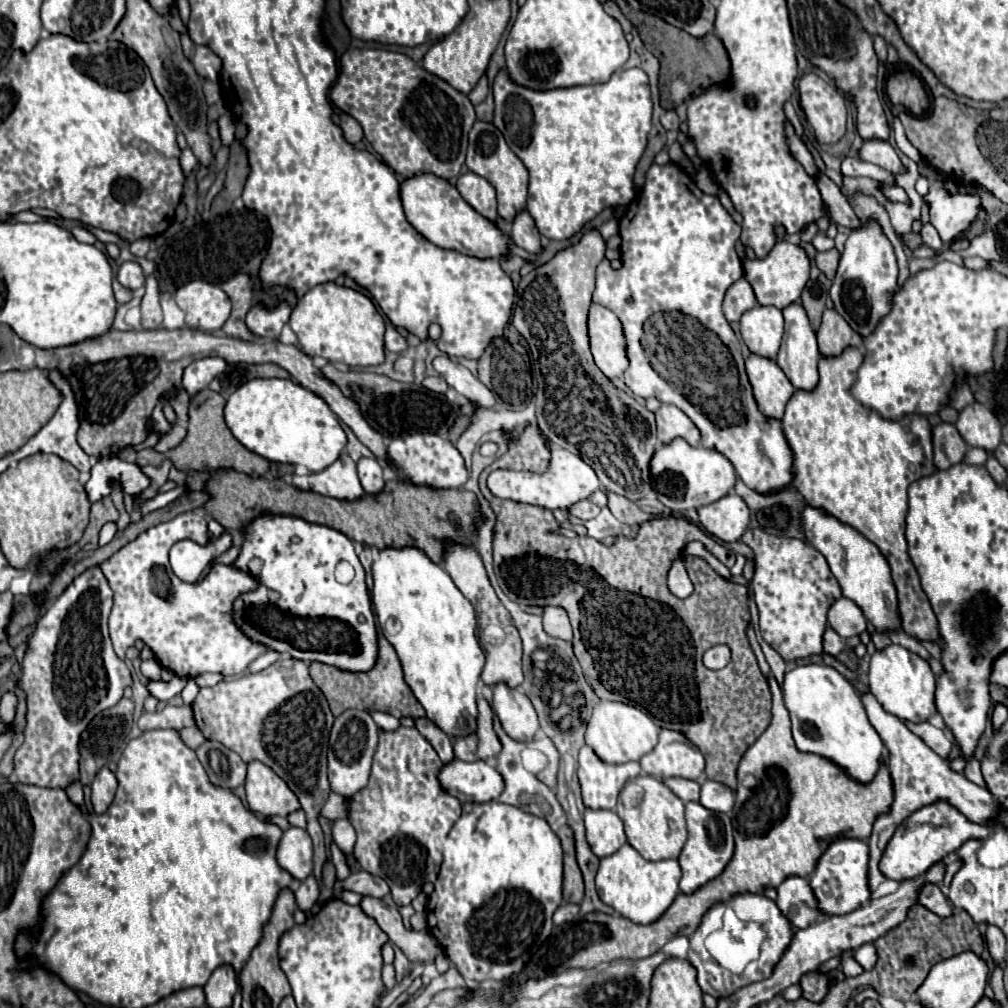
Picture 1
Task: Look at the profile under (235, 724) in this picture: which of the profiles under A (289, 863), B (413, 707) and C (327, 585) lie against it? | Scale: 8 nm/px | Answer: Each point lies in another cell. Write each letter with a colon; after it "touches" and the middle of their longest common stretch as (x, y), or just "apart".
A: touches (313, 849)
B: touches (320, 690)
C: touches (295, 658)

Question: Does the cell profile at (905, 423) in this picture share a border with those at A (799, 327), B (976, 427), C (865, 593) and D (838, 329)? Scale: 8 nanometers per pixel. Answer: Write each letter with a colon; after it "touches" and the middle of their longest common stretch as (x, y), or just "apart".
A: touches (818, 379)
B: apart
C: touches (874, 545)
D: touches (842, 352)

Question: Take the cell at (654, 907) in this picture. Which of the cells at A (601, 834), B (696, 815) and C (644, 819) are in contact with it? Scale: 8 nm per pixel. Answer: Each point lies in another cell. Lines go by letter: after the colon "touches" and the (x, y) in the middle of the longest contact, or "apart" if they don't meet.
A: touches (615, 851)
B: touches (681, 874)
C: touches (648, 859)

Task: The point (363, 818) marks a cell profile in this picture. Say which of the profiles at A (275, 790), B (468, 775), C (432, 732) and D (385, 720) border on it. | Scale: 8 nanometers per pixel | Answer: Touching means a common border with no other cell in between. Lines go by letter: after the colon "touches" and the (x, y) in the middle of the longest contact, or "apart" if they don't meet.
A: apart
B: touches (446, 790)
C: touches (430, 743)
D: touches (389, 730)

